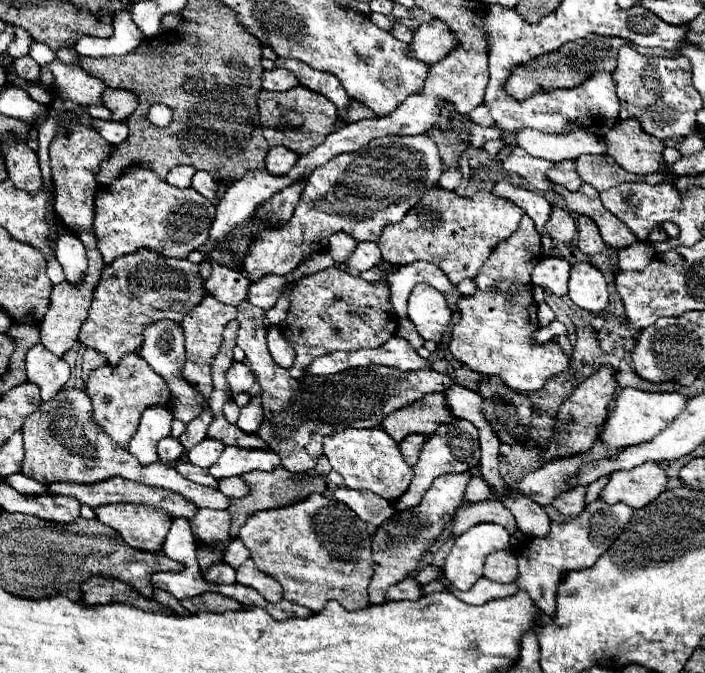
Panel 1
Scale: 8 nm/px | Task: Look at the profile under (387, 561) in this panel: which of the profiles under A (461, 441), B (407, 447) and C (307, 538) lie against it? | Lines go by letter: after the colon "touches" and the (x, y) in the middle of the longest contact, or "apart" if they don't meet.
A: touches (430, 486)
B: apart
C: touches (373, 565)

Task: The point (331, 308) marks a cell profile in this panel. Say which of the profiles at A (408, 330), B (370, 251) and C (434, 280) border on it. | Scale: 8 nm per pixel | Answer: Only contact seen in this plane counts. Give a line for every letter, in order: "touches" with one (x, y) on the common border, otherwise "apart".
A: touches (397, 325)
B: touches (351, 274)
C: touches (390, 299)

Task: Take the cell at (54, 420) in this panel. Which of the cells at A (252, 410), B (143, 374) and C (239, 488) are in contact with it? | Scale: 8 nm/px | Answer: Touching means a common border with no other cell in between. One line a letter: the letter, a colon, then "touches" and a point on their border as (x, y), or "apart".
A: apart
B: touches (99, 426)
C: touches (223, 492)

